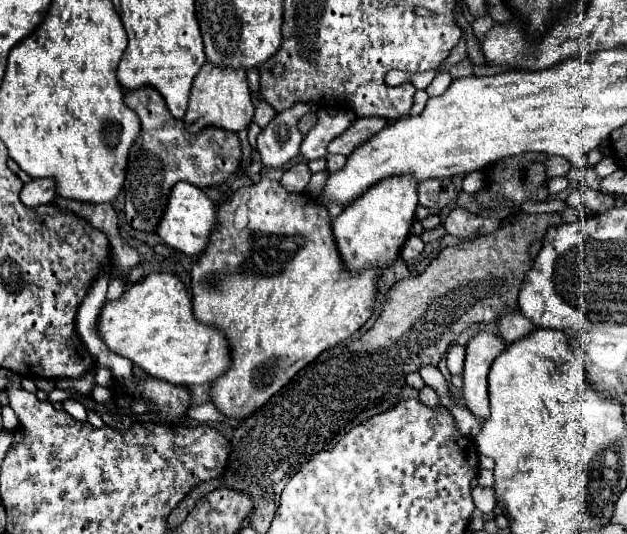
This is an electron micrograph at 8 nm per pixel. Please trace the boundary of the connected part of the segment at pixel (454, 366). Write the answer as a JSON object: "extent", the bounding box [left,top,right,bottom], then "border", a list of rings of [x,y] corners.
{"extent":[447,345,465,375],"border":[[[453,345],[449,351],[447,351],[447,367],[449,371],[455,375],[455,373],[461,373],[463,371],[463,361],[465,361],[465,345]]]}

